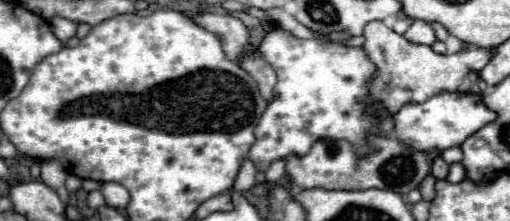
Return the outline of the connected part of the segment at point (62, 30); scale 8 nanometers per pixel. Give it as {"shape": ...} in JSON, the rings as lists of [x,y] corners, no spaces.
{"shape":[[[60,16],[52,18],[50,26],[52,26],[54,36],[58,36],[58,40],[62,40],[62,42],[68,42],[74,36],[74,32],[76,32],[76,24],[66,20],[66,18],[60,18]]]}

